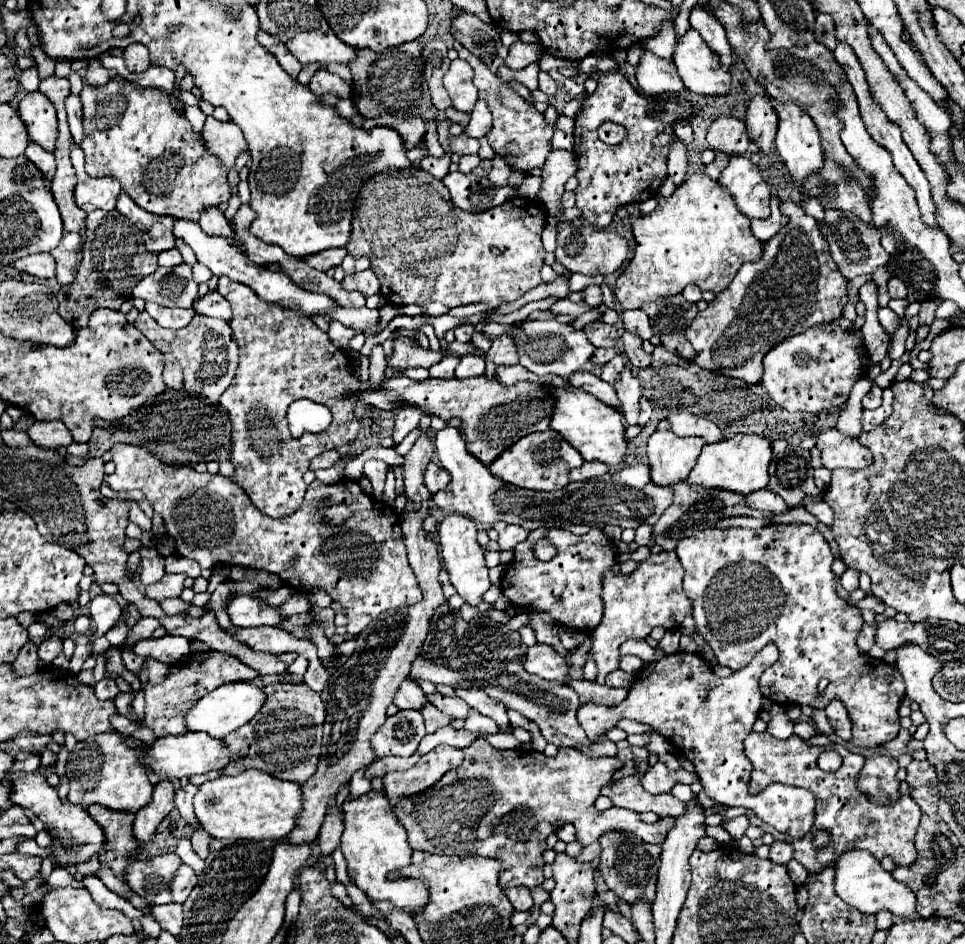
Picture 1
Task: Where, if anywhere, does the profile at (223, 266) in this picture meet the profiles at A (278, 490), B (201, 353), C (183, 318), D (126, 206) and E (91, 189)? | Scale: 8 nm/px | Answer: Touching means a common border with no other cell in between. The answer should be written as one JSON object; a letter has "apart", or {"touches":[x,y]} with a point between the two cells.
{"A":{"touches":[263,299]},"B":"apart","C":"apart","D":{"touches":[172,228]},"E":"apart"}

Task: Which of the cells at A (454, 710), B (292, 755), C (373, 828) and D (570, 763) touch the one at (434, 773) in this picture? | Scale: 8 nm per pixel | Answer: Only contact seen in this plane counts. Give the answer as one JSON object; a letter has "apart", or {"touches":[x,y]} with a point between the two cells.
{"A":"apart","B":"apart","C":{"touches":[387,798]},"D":{"touches":[435,783]}}

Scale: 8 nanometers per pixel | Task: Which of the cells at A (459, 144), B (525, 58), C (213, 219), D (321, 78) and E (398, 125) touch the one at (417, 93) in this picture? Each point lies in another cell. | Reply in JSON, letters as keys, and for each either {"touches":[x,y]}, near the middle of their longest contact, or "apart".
{"A":"apart","B":"apart","C":"apart","D":{"touches":[351,90]},"E":{"touches":[402,117]}}

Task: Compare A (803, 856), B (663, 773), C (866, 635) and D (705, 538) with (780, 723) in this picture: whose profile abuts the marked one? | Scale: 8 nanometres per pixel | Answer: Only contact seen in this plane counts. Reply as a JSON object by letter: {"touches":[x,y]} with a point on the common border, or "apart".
{"A":{"touches":[778,738]},"B":"apart","C":"apart","D":{"touches":[779,704]}}

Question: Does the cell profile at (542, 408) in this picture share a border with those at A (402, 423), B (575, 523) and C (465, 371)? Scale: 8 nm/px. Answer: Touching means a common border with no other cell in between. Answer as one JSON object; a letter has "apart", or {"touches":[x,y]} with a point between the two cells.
{"A":{"touches":[413,405]},"B":{"touches":[467,449]},"C":{"touches":[469,377]}}

